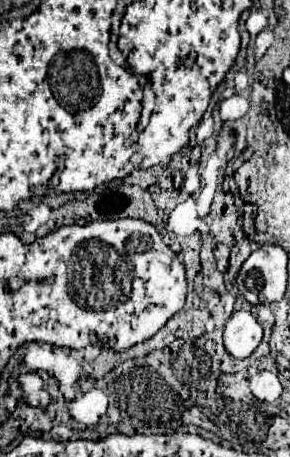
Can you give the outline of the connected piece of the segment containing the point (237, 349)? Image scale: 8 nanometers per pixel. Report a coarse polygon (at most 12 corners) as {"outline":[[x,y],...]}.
{"outline":[[236,311],[224,329],[224,347],[246,359],[262,341],[250,311]]}

